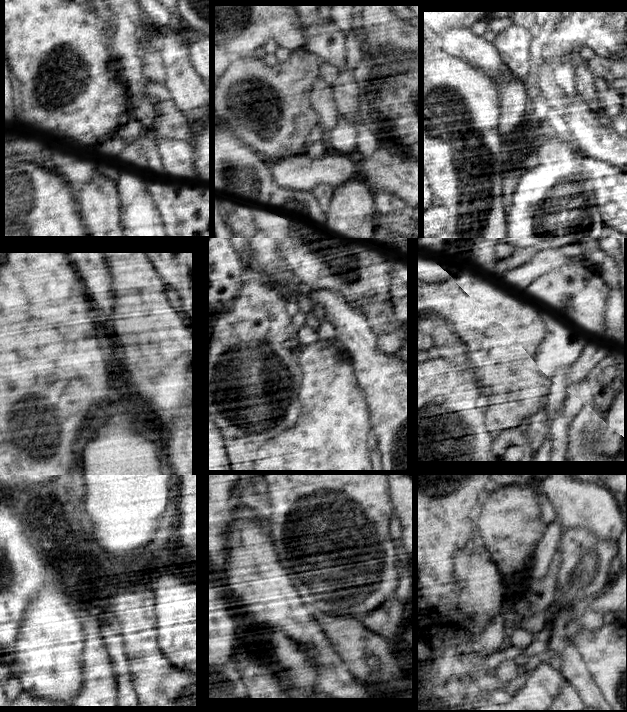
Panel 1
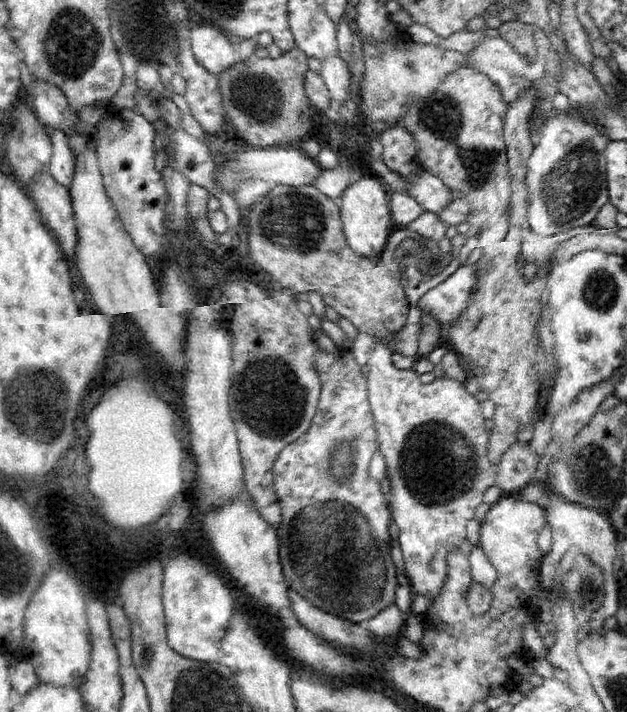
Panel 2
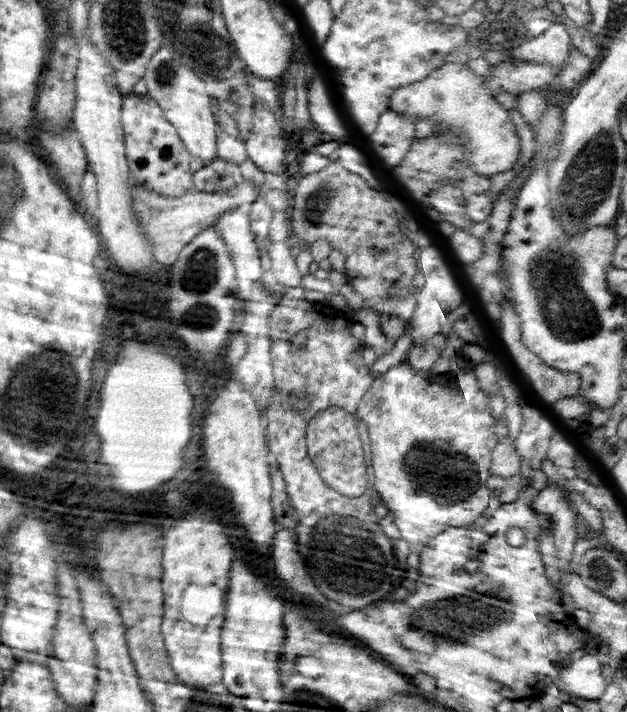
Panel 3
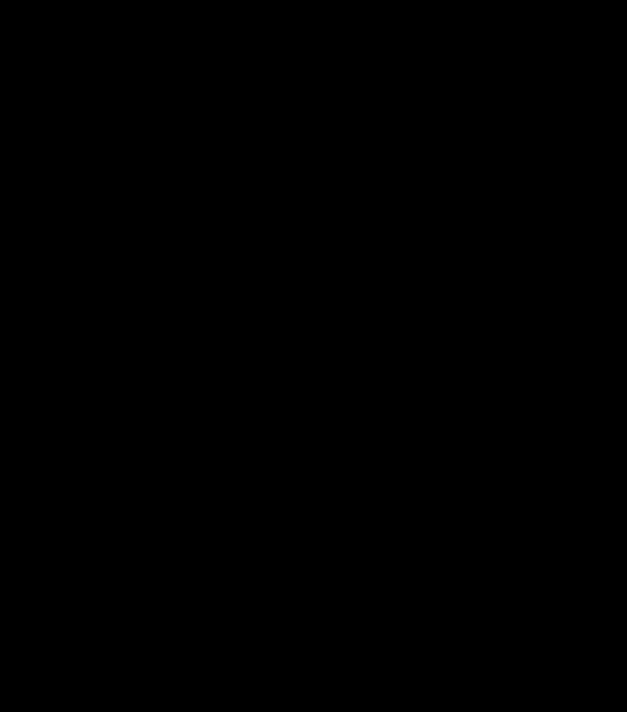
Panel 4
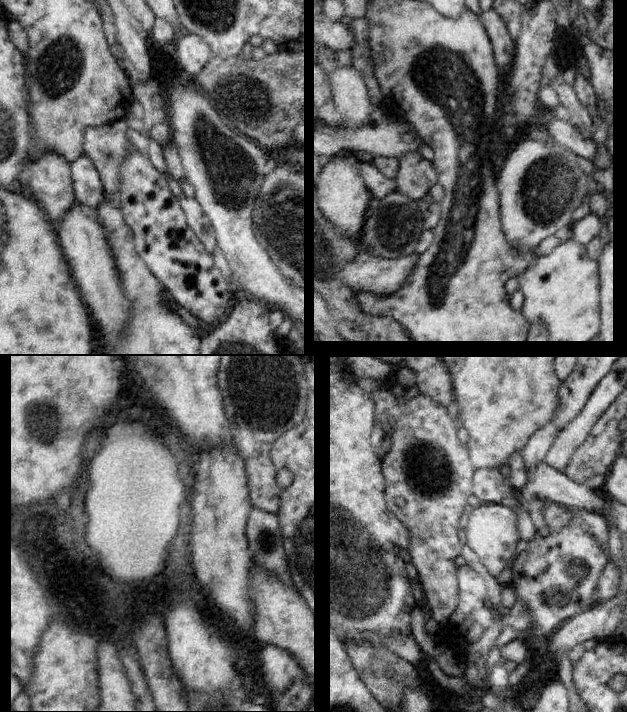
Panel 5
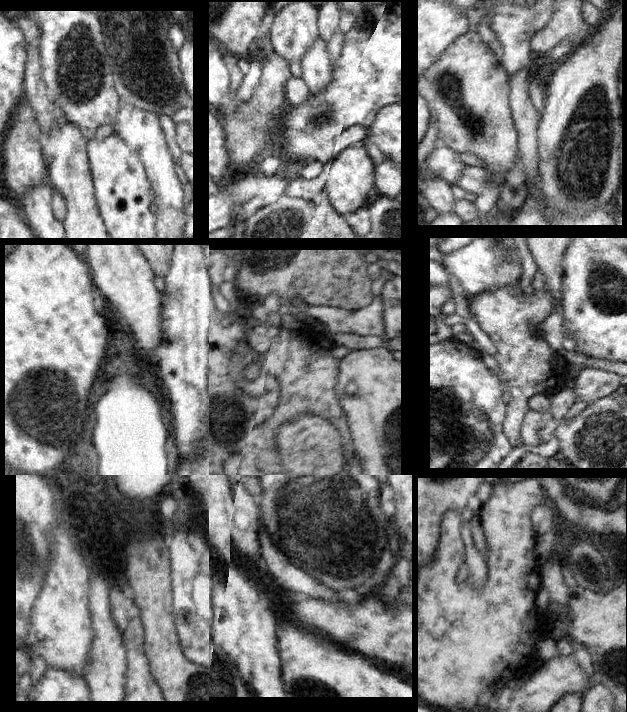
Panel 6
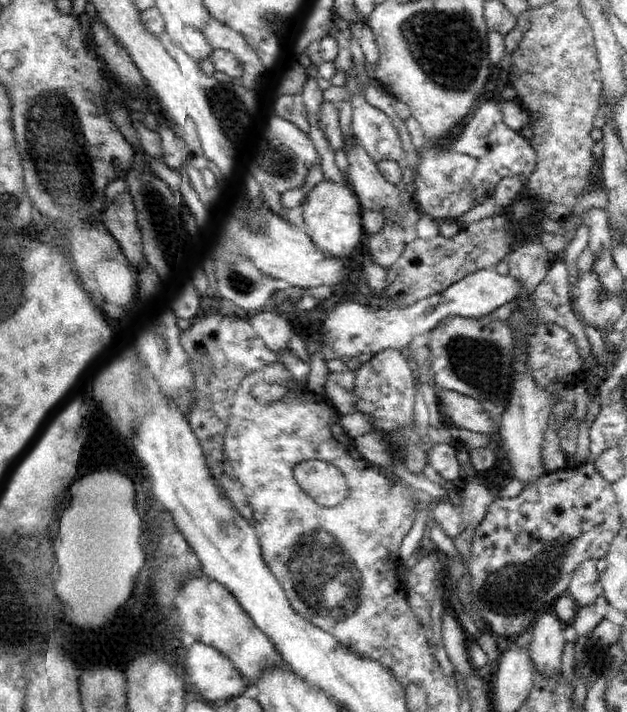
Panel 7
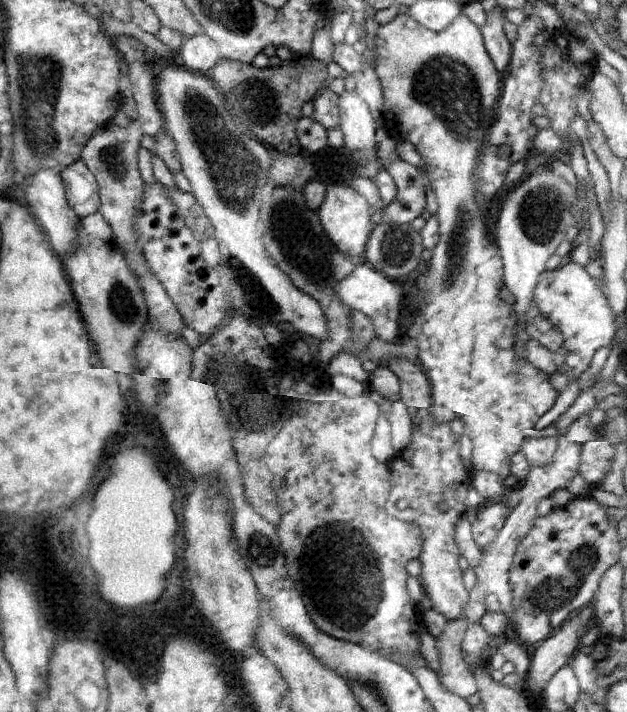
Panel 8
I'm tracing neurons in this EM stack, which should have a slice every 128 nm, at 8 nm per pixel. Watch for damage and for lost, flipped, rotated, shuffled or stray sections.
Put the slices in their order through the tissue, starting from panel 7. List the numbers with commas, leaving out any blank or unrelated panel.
7, 8, 5, 1, 2, 6, 3

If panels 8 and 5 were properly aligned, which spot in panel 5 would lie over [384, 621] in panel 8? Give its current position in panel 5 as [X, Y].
[389, 615]

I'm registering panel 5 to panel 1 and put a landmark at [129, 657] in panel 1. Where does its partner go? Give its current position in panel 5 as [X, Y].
[140, 662]

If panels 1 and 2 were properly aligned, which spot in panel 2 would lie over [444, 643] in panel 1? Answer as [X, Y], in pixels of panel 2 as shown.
[443, 652]

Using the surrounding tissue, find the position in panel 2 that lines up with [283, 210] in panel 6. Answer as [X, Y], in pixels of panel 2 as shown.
[300, 198]

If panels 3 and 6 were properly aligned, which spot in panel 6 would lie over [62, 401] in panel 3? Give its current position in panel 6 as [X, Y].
[65, 393]

